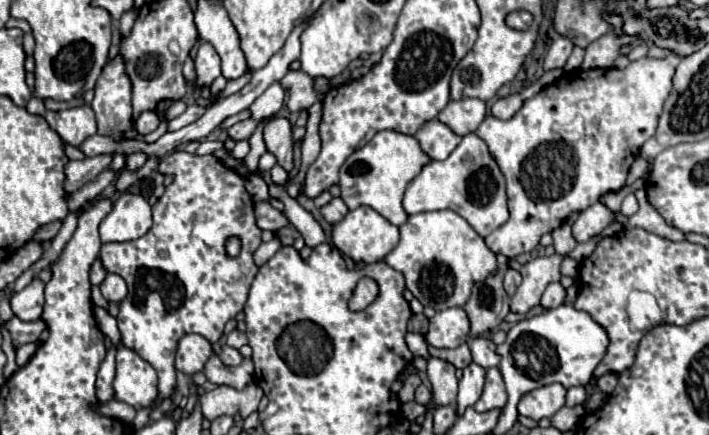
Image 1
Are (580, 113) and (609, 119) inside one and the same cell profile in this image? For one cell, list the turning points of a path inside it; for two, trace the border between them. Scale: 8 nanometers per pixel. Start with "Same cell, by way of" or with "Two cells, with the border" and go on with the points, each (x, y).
Same cell, by way of (595, 112)

